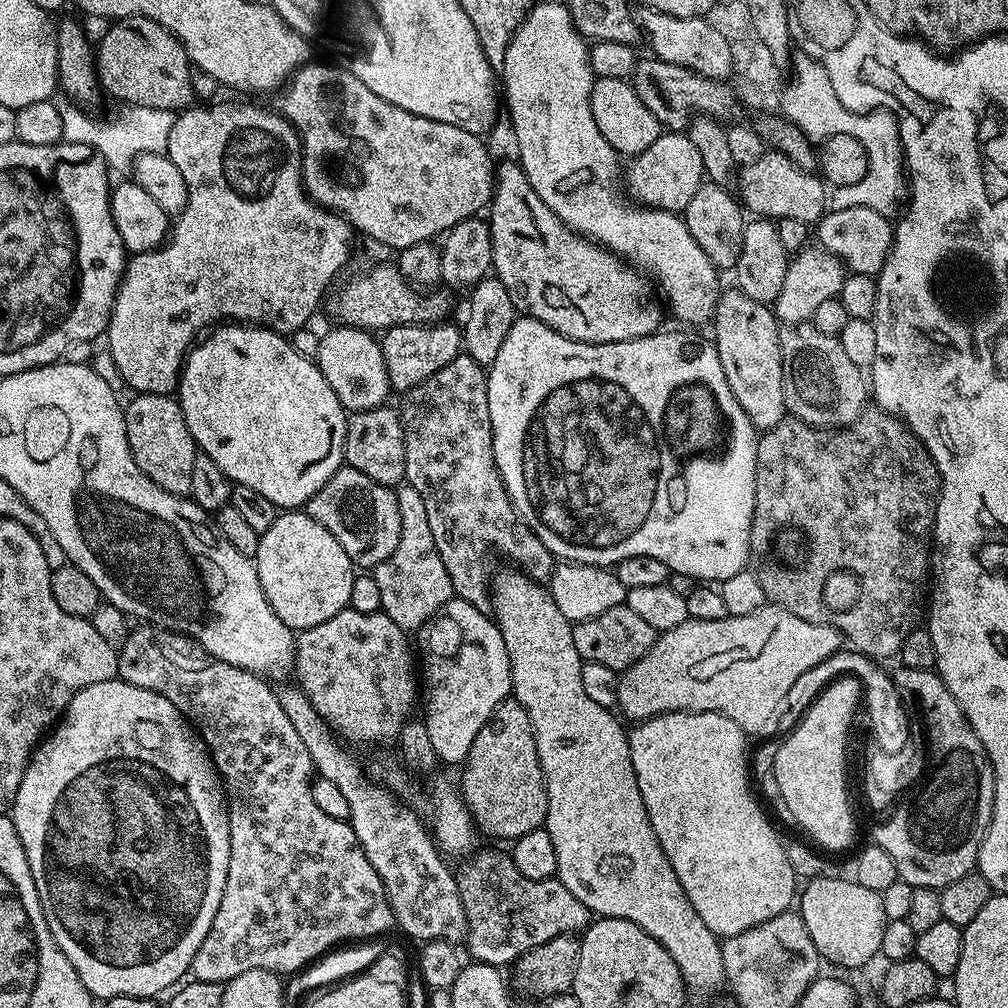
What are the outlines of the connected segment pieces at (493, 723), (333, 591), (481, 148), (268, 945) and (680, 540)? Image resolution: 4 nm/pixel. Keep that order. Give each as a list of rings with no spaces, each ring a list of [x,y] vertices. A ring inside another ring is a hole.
[[[509,698],[496,707],[496,713],[478,730],[478,738],[474,738],[474,746],[470,746],[470,754],[462,765],[464,773],[460,776],[458,791],[464,797],[464,805],[472,816],[472,823],[481,833],[493,836],[496,840],[511,842],[522,834],[530,834],[530,830],[544,827],[546,810],[548,809],[548,791],[544,785],[542,766],[538,758],[536,735],[532,733],[530,718],[526,710],[515,698]]]
[[[284,510],[274,526],[260,533],[254,557],[258,582],[266,594],[266,602],[293,630],[303,630],[334,618],[350,605],[350,586],[354,575],[352,559],[338,546],[338,538],[326,530],[304,510]]]
[[[309,62],[299,68],[293,74],[291,80],[284,85],[279,93],[280,105],[278,111],[284,119],[292,123],[296,133],[300,135],[300,155],[302,156],[302,166],[304,167],[304,191],[315,204],[321,204],[329,212],[337,212],[344,217],[357,233],[369,236],[372,240],[377,240],[380,244],[385,244],[388,248],[399,250],[406,246],[414,246],[423,240],[435,241],[443,237],[445,232],[450,231],[458,222],[473,219],[480,211],[487,209],[492,203],[494,191],[494,163],[492,156],[488,153],[488,148],[483,143],[481,137],[470,134],[458,126],[450,126],[446,122],[438,122],[434,118],[422,118],[418,114],[410,114],[410,110],[402,110],[402,106],[394,106],[386,102],[386,98],[378,98],[374,90],[362,86],[353,72],[345,70],[343,67],[331,68],[328,64],[315,64]]]
[[[155,626],[136,627],[129,631],[126,642],[118,650],[120,658],[119,679],[134,686],[142,686],[146,690],[154,690],[158,694],[162,694],[162,698],[174,702],[176,709],[200,733],[208,752],[212,755],[212,761],[216,763],[216,768],[223,777],[226,793],[228,829],[230,830],[230,866],[226,874],[226,890],[222,890],[222,902],[218,902],[218,914],[214,914],[210,934],[206,934],[202,946],[198,946],[198,954],[194,954],[192,959],[191,979],[225,985],[229,980],[238,978],[238,974],[246,974],[246,970],[270,970],[277,974],[295,974],[301,969],[307,968],[324,953],[331,952],[332,949],[345,942],[365,942],[373,938],[383,937],[385,935],[383,932],[388,927],[392,928],[394,921],[386,898],[386,890],[382,886],[382,880],[378,878],[378,870],[374,870],[374,866],[370,866],[370,858],[366,858],[351,823],[348,820],[330,818],[330,814],[318,810],[312,793],[314,769],[310,750],[306,750],[302,738],[298,738],[298,730],[294,730],[290,718],[286,718],[286,710],[282,710],[279,695],[274,691],[274,688],[272,692],[271,686],[268,685],[269,681],[257,676],[255,672],[247,672],[221,660],[211,658],[192,660],[192,651],[194,651],[192,639],[183,636],[180,632],[170,632]]]
[[[524,314],[510,326],[498,349],[498,358],[494,358],[487,373],[494,458],[500,477],[516,505],[517,514],[528,523],[530,530],[534,530],[534,534],[538,534],[542,546],[549,548],[553,557],[607,569],[635,556],[658,558],[658,562],[666,562],[669,573],[689,576],[696,580],[692,582],[719,582],[730,578],[730,574],[745,571],[750,560],[748,539],[754,514],[758,430],[750,418],[746,418],[746,410],[738,406],[738,398],[734,398],[734,390],[730,390],[730,382],[726,382],[726,370],[722,370],[715,343],[695,340],[684,332],[661,330],[651,336],[622,342],[583,344],[567,340],[550,326]]]

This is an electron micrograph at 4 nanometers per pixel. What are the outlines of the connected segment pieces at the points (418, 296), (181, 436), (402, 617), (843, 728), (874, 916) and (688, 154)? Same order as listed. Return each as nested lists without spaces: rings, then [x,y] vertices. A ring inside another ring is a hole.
[[[380,264],[372,269],[368,276],[356,276],[349,284],[338,288],[335,289],[336,297],[332,300],[332,312],[340,319],[337,321],[344,326],[365,330],[387,330],[396,327],[397,324],[439,324],[452,308],[447,291],[444,293],[436,290],[431,294],[425,294],[411,288],[404,281],[399,267],[392,265],[391,268],[388,264]]]
[[[136,394],[131,398],[129,404],[127,401],[123,405],[124,421],[130,454],[138,470],[162,490],[181,498],[190,497],[190,473],[198,449],[184,421],[179,399],[158,394]]]
[[[407,482],[401,483],[395,494],[398,514],[402,517],[402,534],[398,538],[398,546],[394,546],[394,554],[376,565],[374,575],[382,594],[382,611],[398,627],[412,634],[423,628],[438,609],[446,606],[454,593],[450,574],[446,574],[446,566],[442,566],[442,554],[438,554],[438,546],[434,546],[434,533],[430,531],[422,494]]]
[[[848,675],[835,679],[809,705],[772,760],[772,776],[789,814],[809,841],[817,840],[821,849],[829,848],[824,849],[829,853],[850,847],[856,836],[852,804],[848,801],[848,772],[844,767],[848,764],[848,731],[856,716],[856,703],[858,706],[861,700],[859,680]]]
[[[835,875],[817,876],[809,879],[803,885],[798,896],[798,911],[800,917],[806,922],[806,930],[810,930],[810,938],[818,950],[818,954],[825,961],[837,964],[840,968],[860,968],[872,959],[880,956],[882,946],[882,930],[885,926],[884,911],[880,901],[880,893],[866,890],[866,886],[858,886],[855,880],[835,880]]]
[[[665,131],[656,139],[654,146],[648,146],[642,154],[631,157],[629,164],[632,165],[626,168],[627,191],[632,191],[631,199],[645,208],[683,213],[684,208],[690,206],[690,198],[698,194],[701,184],[706,180],[702,154],[698,154],[698,146],[694,146],[684,132]]]

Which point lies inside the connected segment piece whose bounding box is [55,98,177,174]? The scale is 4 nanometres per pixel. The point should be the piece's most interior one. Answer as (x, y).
(119, 138)

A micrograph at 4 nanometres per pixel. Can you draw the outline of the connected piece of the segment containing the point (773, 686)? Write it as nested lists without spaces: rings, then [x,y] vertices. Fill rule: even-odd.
[[[771,602],[762,610],[754,610],[754,614],[745,616],[728,615],[714,622],[689,618],[674,626],[674,630],[659,633],[647,654],[634,666],[619,673],[618,712],[625,721],[631,722],[664,716],[668,712],[720,712],[749,738],[772,736],[785,723],[787,695],[794,682],[841,648],[839,628],[828,622],[811,624],[806,618],[798,618],[798,614],[790,614],[790,610]]]

